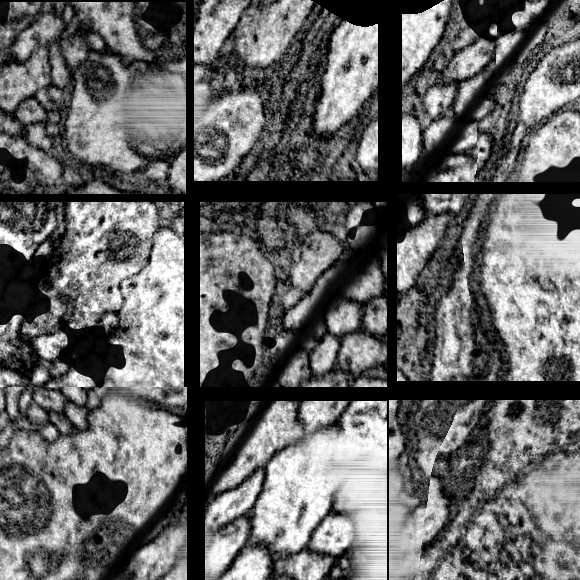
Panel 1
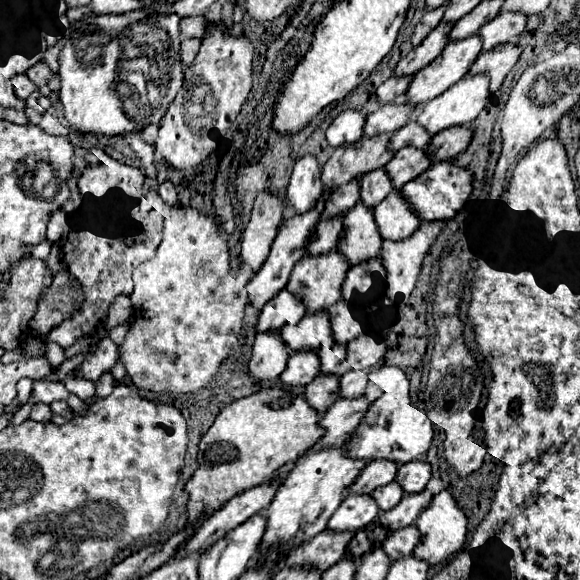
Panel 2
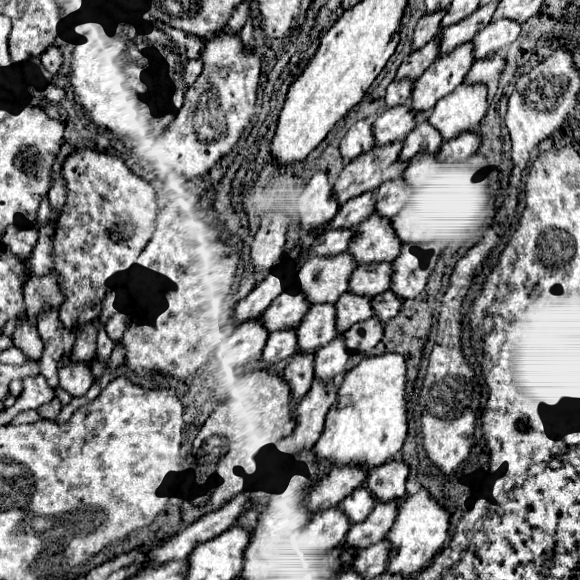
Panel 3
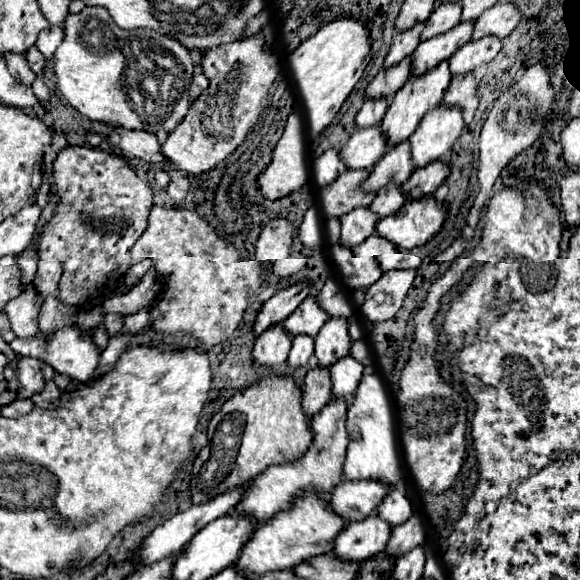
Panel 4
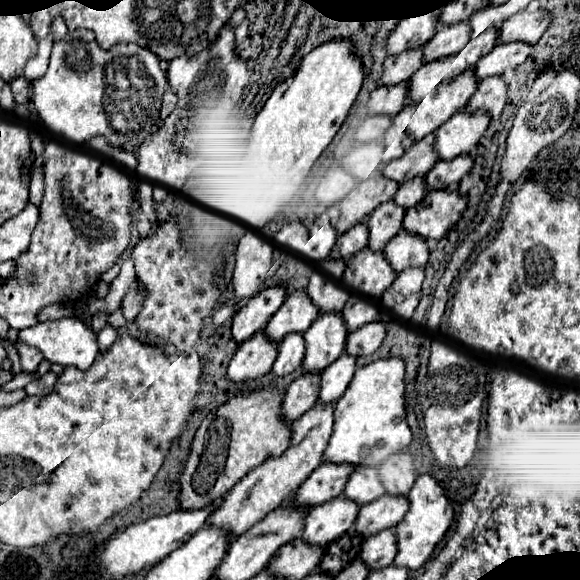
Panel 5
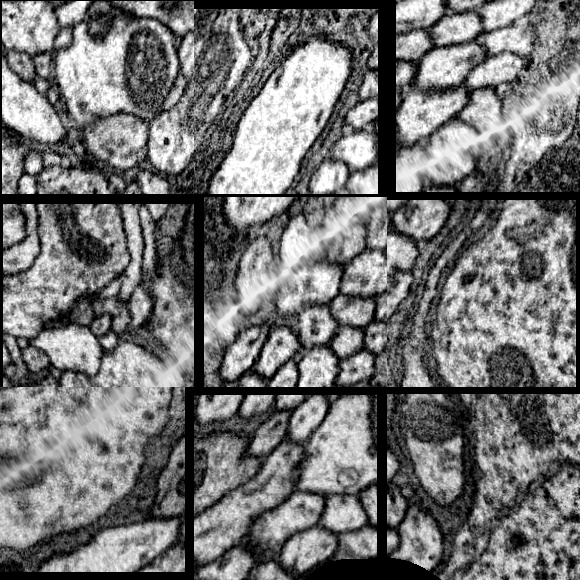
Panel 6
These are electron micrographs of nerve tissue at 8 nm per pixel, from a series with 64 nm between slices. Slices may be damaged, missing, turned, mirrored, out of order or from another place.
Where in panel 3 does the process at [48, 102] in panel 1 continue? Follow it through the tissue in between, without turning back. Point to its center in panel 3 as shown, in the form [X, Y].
[53, 59]

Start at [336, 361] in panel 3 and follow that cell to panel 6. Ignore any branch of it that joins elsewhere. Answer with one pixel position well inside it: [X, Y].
[310, 414]

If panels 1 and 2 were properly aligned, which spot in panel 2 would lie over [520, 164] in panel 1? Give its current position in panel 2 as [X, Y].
[510, 196]

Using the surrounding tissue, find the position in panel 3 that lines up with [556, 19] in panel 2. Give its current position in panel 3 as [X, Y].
[551, 22]

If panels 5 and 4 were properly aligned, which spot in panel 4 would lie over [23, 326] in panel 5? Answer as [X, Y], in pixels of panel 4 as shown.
[27, 330]

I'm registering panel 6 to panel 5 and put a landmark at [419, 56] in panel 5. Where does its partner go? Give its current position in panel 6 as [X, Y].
[435, 35]

